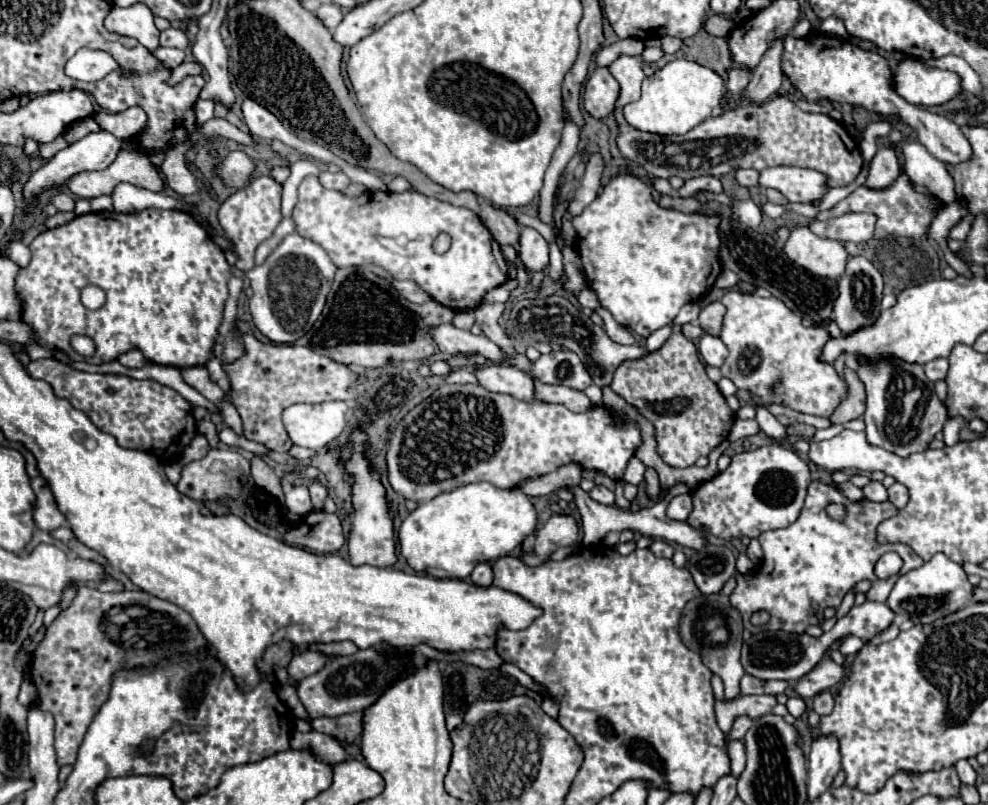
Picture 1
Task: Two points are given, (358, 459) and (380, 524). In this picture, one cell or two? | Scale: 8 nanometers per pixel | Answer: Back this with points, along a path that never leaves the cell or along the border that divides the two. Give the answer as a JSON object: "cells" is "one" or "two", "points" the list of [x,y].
{"cells":"one","points":[[381,523]]}

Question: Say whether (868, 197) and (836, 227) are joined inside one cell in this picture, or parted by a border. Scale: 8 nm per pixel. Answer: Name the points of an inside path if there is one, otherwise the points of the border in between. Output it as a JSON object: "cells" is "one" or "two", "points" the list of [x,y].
{"cells":"two","points":[[813,220],[828,220],[829,218],[848,214],[849,212],[873,214],[873,216],[877,217],[874,239]]}

